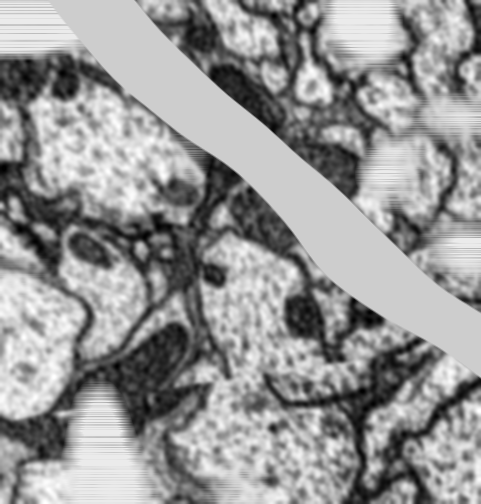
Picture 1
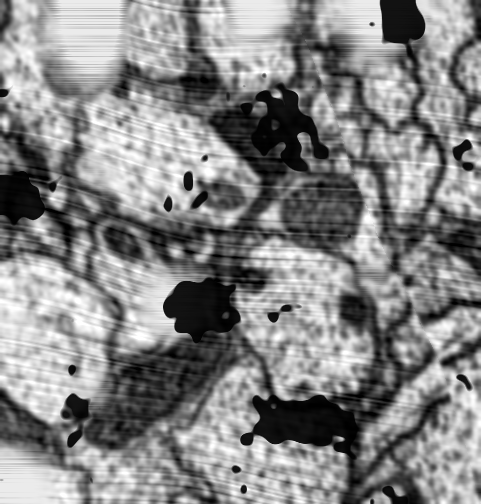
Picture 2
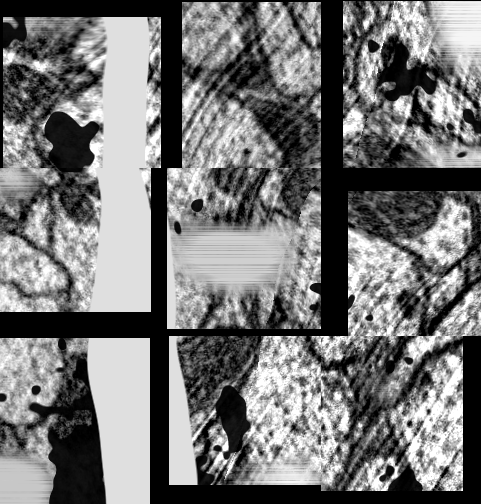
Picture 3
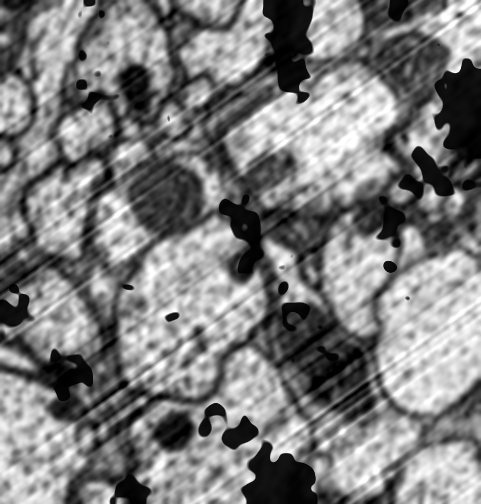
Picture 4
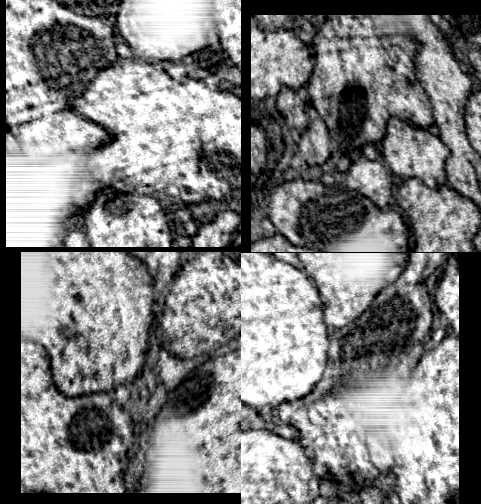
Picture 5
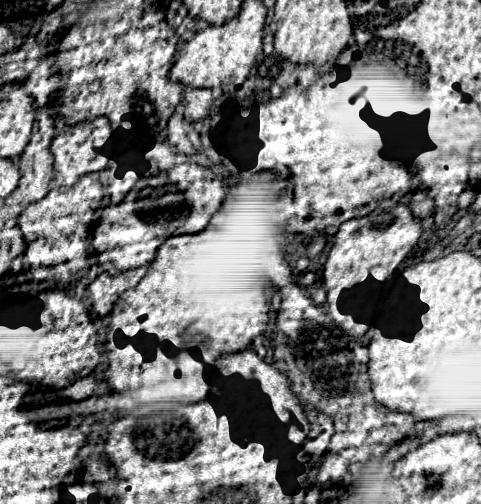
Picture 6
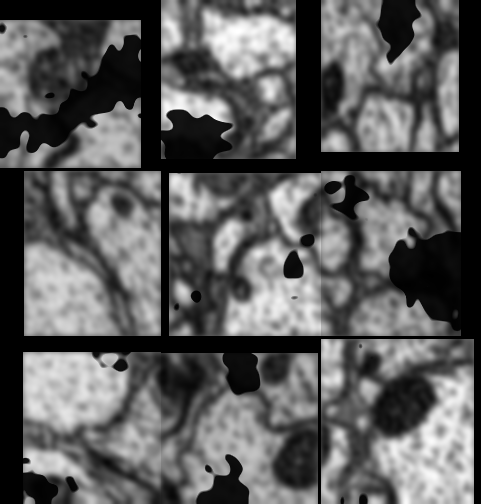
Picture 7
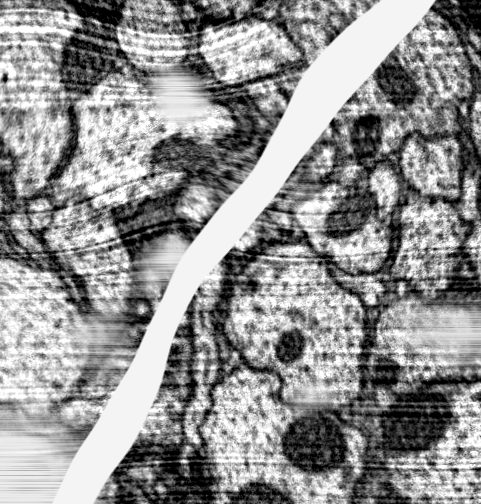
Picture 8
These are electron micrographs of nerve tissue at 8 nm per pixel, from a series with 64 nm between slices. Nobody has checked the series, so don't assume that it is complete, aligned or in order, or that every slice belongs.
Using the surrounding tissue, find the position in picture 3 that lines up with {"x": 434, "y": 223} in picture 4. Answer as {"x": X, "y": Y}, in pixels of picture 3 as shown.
{"x": 10, "y": 202}

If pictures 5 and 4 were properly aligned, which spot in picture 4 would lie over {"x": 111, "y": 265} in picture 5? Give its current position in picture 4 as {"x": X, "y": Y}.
{"x": 158, "y": 283}

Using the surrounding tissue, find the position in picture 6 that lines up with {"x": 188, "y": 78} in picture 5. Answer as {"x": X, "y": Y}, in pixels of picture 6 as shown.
{"x": 294, "y": 84}

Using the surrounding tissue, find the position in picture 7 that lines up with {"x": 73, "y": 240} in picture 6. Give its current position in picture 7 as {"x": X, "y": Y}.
{"x": 377, "y": 241}

